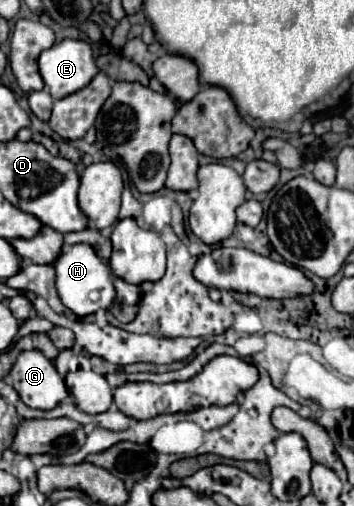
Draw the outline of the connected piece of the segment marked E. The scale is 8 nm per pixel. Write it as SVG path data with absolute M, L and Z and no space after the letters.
M65 39L55 43L49 51L43 51L39 71L53 99L63 99L87 87L93 75L99 73L89 43L79 39Z

